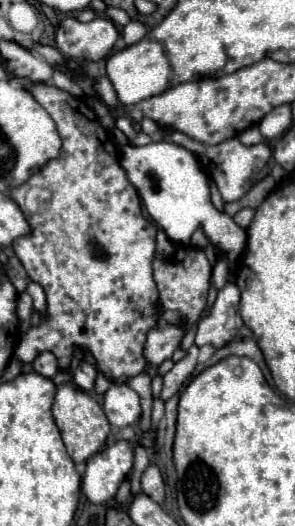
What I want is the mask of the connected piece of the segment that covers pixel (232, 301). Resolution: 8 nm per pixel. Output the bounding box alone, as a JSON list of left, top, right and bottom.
[198,283,244,347]

